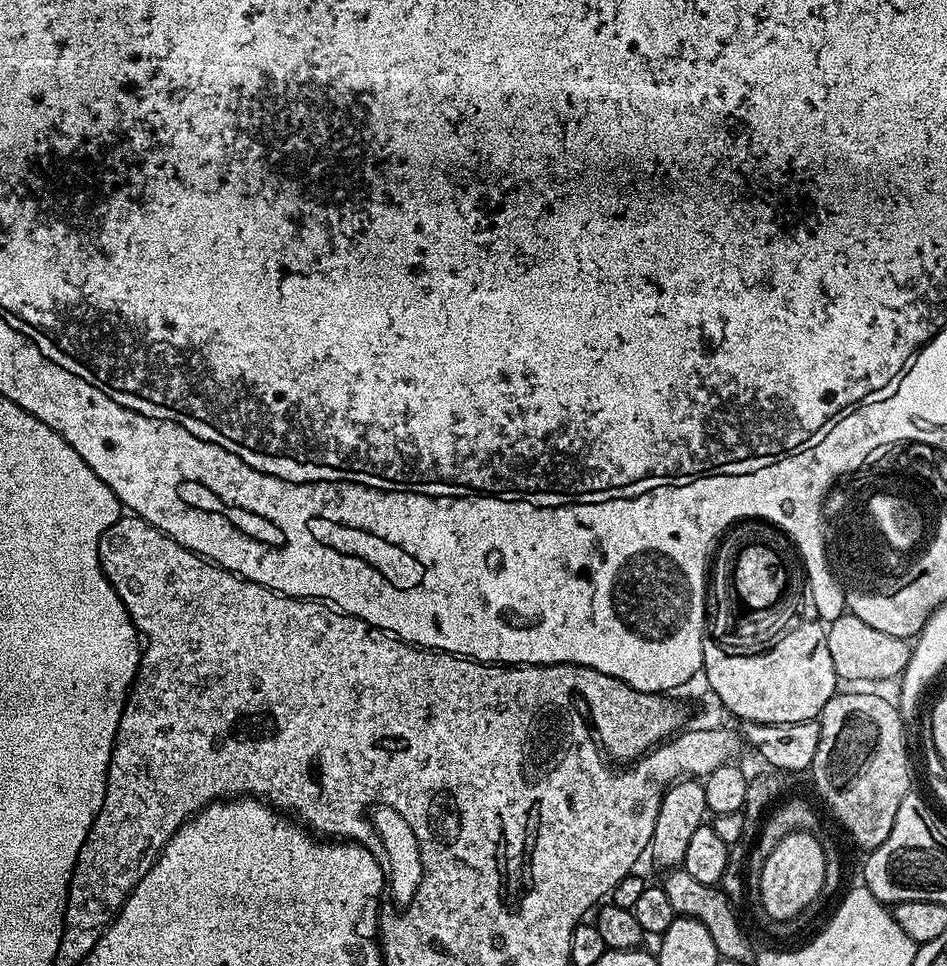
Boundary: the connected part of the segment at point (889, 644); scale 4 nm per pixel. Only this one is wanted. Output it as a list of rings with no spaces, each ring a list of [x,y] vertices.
[[[845,614],[827,625],[830,659],[834,662],[834,670],[841,681],[844,680],[892,680],[904,675],[906,666],[912,657],[912,644],[902,638],[894,638],[890,634],[882,634],[882,630],[874,630],[874,626],[862,622],[862,618]]]

